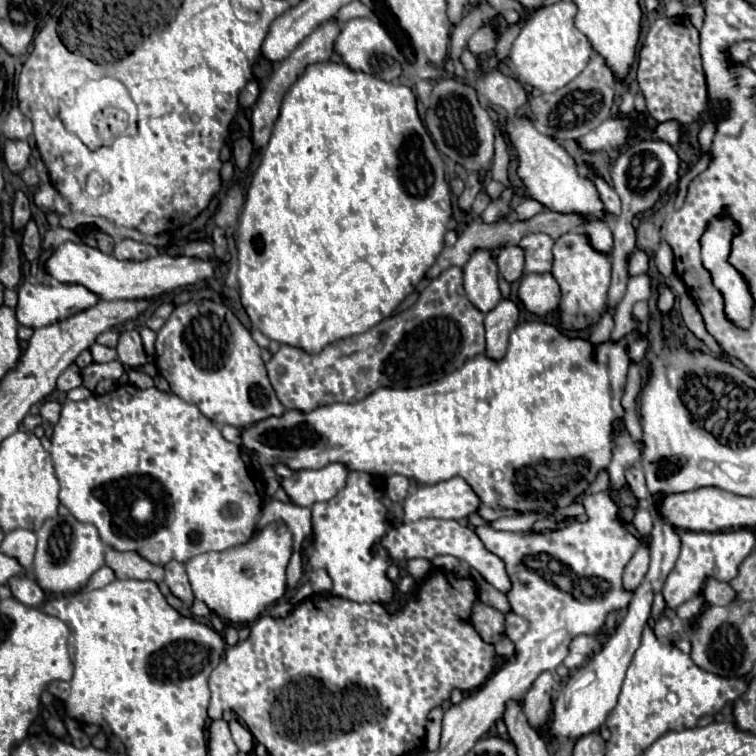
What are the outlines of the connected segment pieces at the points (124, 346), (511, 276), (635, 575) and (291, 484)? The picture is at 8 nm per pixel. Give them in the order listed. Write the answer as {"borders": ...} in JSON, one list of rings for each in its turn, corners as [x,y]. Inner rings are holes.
{"borders":[[[[136,330],[122,332],[116,350],[118,350],[118,360],[124,366],[130,366],[130,368],[144,366],[144,364],[148,364],[148,362],[154,360],[154,356],[146,354],[146,350],[142,346],[142,340],[140,340],[140,334]]],[[[508,246],[508,248],[500,248],[500,254],[498,254],[498,268],[500,268],[500,276],[512,284],[516,280],[522,278],[524,274],[524,248],[520,246]]],[[[642,542],[636,554],[632,556],[632,560],[628,562],[628,568],[624,570],[624,588],[636,590],[648,572],[648,564],[650,564],[650,552],[648,546]]],[[[332,462],[318,470],[298,470],[294,476],[282,480],[282,488],[294,504],[312,506],[316,502],[328,502],[336,492],[344,490],[348,474],[346,464]]]]}

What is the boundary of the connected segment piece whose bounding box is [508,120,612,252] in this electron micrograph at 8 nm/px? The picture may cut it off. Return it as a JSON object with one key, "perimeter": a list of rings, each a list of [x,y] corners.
{"perimeter":[[[522,120],[522,124],[516,124],[516,122],[508,124],[508,134],[510,134],[512,144],[516,146],[516,154],[520,162],[518,176],[522,178],[528,194],[534,200],[540,200],[548,210],[586,214],[590,218],[590,224],[586,226],[586,234],[590,236],[592,246],[598,252],[610,252],[612,234],[602,222],[602,204],[600,204],[598,192],[588,178],[582,178],[578,174],[576,164],[568,156],[568,152],[558,142],[554,142],[550,136],[540,134],[528,120]]]}

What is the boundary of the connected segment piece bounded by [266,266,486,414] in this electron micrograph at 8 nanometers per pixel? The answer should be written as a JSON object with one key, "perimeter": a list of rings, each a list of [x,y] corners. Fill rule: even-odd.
{"perimeter":[[[452,266],[420,292],[416,304],[392,314],[368,332],[330,344],[320,354],[280,346],[266,368],[284,408],[308,414],[318,406],[364,400],[380,386],[412,388],[440,380],[484,350],[484,314],[466,298],[462,268]]]}

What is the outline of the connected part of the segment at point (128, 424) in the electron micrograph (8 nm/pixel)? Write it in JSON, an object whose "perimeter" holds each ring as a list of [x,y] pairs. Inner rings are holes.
{"perimeter":[[[76,362],[70,364],[58,378],[56,382],[56,388],[61,391],[69,391],[76,387],[81,386],[82,402],[74,402],[74,400],[66,400],[64,406],[62,406],[62,414],[60,414],[60,420],[58,424],[54,426],[54,432],[52,432],[52,450],[50,450],[50,460],[52,460],[52,466],[56,470],[56,476],[58,476],[58,486],[60,486],[60,502],[70,510],[70,514],[80,520],[80,522],[90,522],[98,528],[100,532],[100,538],[104,544],[116,548],[116,550],[134,550],[134,552],[140,552],[140,556],[144,556],[146,560],[154,562],[154,564],[160,564],[164,566],[166,562],[170,560],[178,560],[178,562],[188,562],[192,556],[198,556],[198,554],[204,554],[204,552],[220,552],[220,550],[228,550],[232,546],[238,546],[238,544],[246,544],[252,534],[254,534],[254,528],[256,528],[256,520],[260,516],[260,510],[262,510],[262,498],[254,486],[254,480],[252,480],[252,474],[248,472],[246,468],[246,454],[232,442],[224,440],[222,434],[220,434],[220,428],[210,422],[206,416],[200,414],[200,410],[190,404],[190,402],[184,402],[182,398],[174,396],[174,394],[166,394],[166,392],[160,392],[158,388],[146,388],[146,390],[140,390],[132,384],[126,384],[126,386],[116,387],[116,381],[103,379],[100,381],[93,392],[89,391],[82,384],[82,378],[79,371],[82,369]]]}

